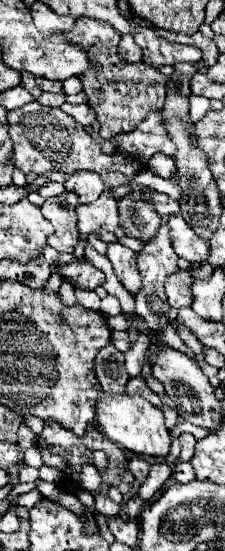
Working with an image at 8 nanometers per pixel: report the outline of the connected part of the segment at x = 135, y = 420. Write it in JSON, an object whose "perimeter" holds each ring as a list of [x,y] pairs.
{"perimeter":[[[102,392],[102,398],[96,402],[96,424],[98,424],[98,430],[102,430],[112,442],[132,452],[150,454],[150,456],[166,456],[170,450],[170,434],[164,426],[162,410],[152,406],[144,398],[136,398],[136,394],[124,392],[112,398],[112,394]]]}

